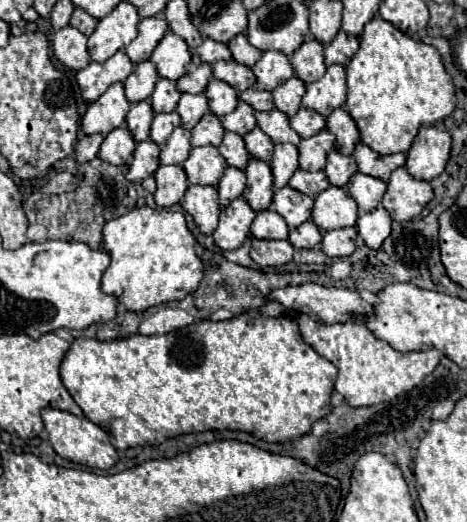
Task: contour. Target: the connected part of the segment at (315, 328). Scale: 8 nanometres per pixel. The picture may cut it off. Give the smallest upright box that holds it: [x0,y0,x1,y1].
[297,315,441,407]

